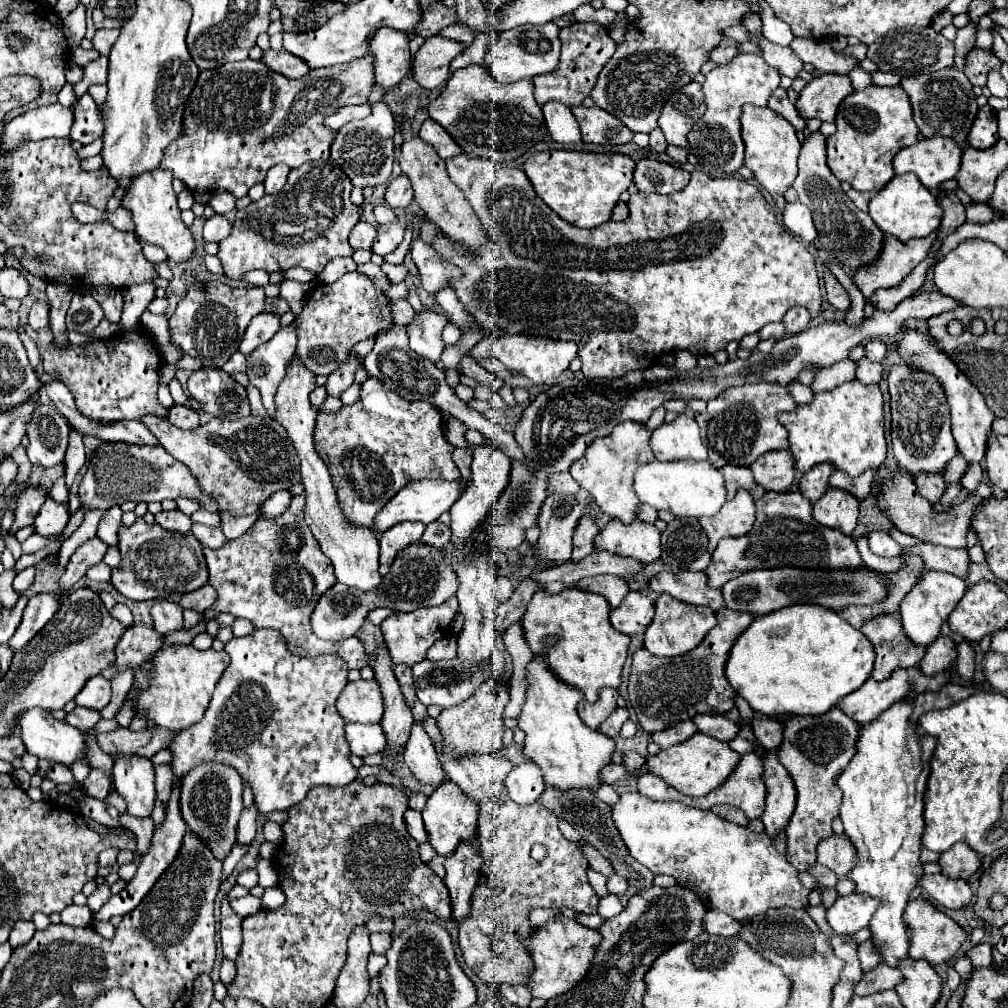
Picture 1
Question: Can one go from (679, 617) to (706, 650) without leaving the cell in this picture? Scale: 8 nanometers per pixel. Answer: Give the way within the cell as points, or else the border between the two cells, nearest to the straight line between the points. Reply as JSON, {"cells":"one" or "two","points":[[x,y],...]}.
{"cells":"two","points":[[643,647],[648,652],[659,657],[683,656],[686,652],[691,652],[696,648],[704,639],[704,636],[716,626],[716,613]]}

